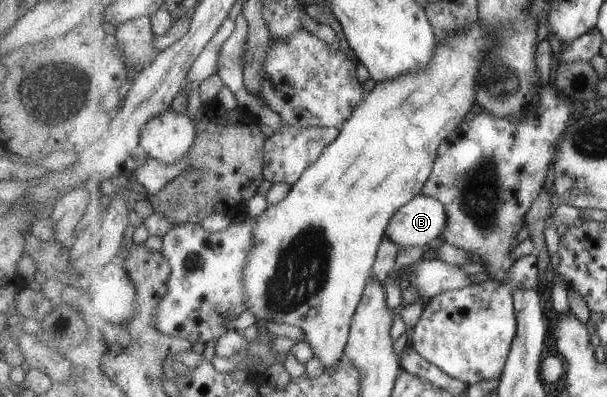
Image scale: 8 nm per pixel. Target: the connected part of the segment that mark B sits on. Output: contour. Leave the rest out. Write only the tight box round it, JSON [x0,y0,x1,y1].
[386,192,449,246]

